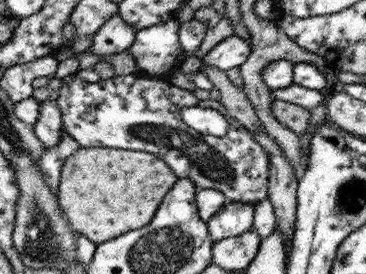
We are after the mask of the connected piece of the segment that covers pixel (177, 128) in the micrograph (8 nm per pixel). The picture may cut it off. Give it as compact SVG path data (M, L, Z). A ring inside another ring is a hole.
M71 74L61 79L60 96L56 100L62 109L62 131L69 134L80 144L80 148L114 148L155 153L157 157L167 159L168 165L173 169L178 179L191 179L200 188L216 189L223 193L228 202L259 205L269 200L269 181L271 180L272 158L270 151L256 141L251 133L240 121L228 114L223 104L217 100L197 99L193 91L181 89L165 80L147 78L135 79L132 74L124 76L115 75L113 78L87 83ZM187 107L211 107L222 113L229 122L229 129L225 136L209 136L199 133L198 130L188 126L182 117L182 111Z

